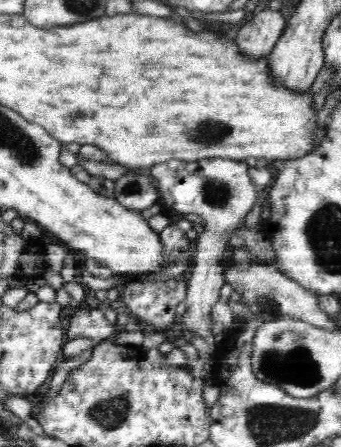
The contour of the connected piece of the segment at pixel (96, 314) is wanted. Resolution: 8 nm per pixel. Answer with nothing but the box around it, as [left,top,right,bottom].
[65,305,119,342]

